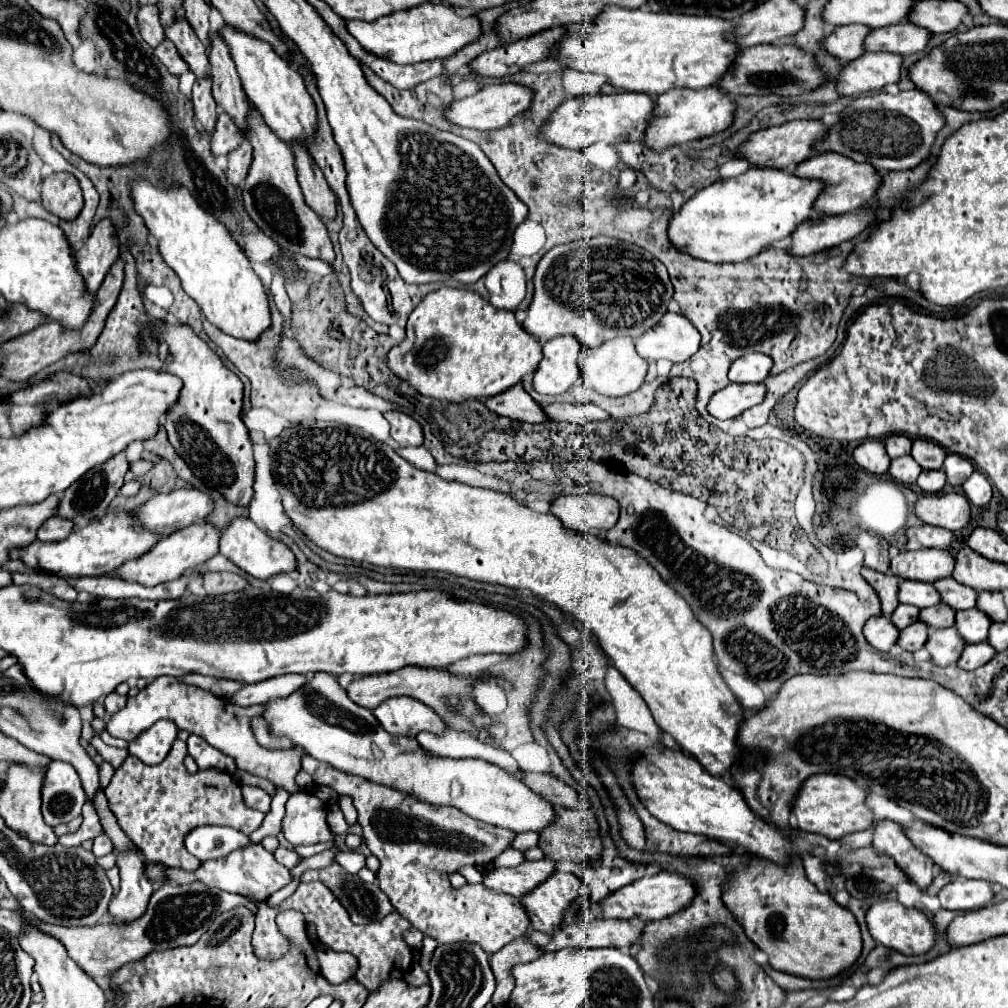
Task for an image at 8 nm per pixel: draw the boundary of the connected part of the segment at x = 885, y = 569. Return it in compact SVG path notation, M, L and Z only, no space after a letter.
M862 531L856 539L856 545L864 551L864 565L870 569L876 569L880 573L890 573L890 559L888 559L888 541L878 537L878 535L870 535L866 531Z

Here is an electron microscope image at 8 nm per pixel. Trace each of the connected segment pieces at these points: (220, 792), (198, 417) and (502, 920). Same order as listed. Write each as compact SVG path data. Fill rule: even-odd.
M176 739L168 757L158 765L144 765L138 757L128 755L104 789L112 813L118 817L122 831L140 847L148 861L160 861L176 869L200 869L200 861L184 847L188 831L200 825L230 825L250 835L264 819L260 811L246 807L240 783L234 775L220 769L204 769L190 775L184 767L186 743Z
M146 321L146 327L154 341L164 343L168 349L170 363L164 371L182 379L180 397L176 399L176 405L168 409L162 423L168 431L168 441L208 489L220 491L236 505L248 505L254 495L254 457L248 429L242 423L242 381L224 367L220 357L190 325Z
M308 755L302 757L302 769L308 771L318 785L328 785L336 789L338 795L350 795L354 799L358 823L364 829L364 841L380 861L378 885L388 895L394 909L406 917L412 927L424 935L430 935L438 943L472 941L486 949L486 953L494 953L490 961L496 977L492 1005L504 1005L514 987L510 967L516 963L528 963L544 953L536 943L532 943L530 935L524 935L528 929L528 913L524 905L520 905L520 899L512 895L470 885L454 889L450 881L444 885L444 877L446 873L456 872L466 865L490 865L502 851L512 847L516 833L510 829L484 825L482 821L460 813L460 809L412 801L412 797L404 797L404 793L364 781L362 777L340 773L338 769L324 765L324 761L316 761ZM516 937L520 937L520 941L514 941Z

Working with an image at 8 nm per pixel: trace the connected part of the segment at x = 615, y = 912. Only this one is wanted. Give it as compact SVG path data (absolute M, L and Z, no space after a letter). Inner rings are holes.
M662 871L652 877L642 877L634 881L632 885L626 885L618 891L614 891L610 897L602 901L604 905L604 917L612 919L644 919L644 921L656 921L664 919L672 913L678 913L680 909L686 909L686 905L696 897L696 885L688 881L688 877L680 873L668 873Z

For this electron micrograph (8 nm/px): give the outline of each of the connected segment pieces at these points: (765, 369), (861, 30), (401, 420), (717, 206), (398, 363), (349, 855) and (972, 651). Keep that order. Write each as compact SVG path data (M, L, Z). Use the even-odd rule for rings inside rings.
M752 353L736 359L730 367L730 381L734 383L760 383L770 375L774 361L768 355ZM764 377L764 379L758 379Z
M846 25L836 27L832 35L824 41L824 47L830 55L842 59L842 61L854 61L856 57L864 55L864 37L870 33L866 25Z
M388 411L384 413L388 423L392 425L390 435L400 445L422 445L422 427L416 419L402 411Z
M750 167L746 173L716 181L698 193L694 193L680 211L672 215L668 237L670 241L680 249L688 251L692 257L712 261L712 263L724 263L724 261L746 261L748 257L756 257L756 253L770 247L770 243L780 241L794 233L794 229L810 219L814 215L812 205L816 203L816 197L824 191L824 183L816 179L804 179L796 177L790 171L774 169L774 167Z
M440 287L438 291L426 295L408 319L406 339L388 353L388 367L398 377L406 379L418 393L454 403L498 395L520 383L526 373L538 367L540 361L542 345L522 327L522 323L516 321L514 311L496 309L488 305L488 301L482 299L476 291L462 287Z
M340 851L336 859L336 863L342 865L348 873L358 873L366 865L366 857L358 851Z
M988 643L966 645L962 651L962 657L958 659L958 665L964 671L974 671L974 669L986 665L994 655L996 655L996 649L992 649L992 645L988 645Z

